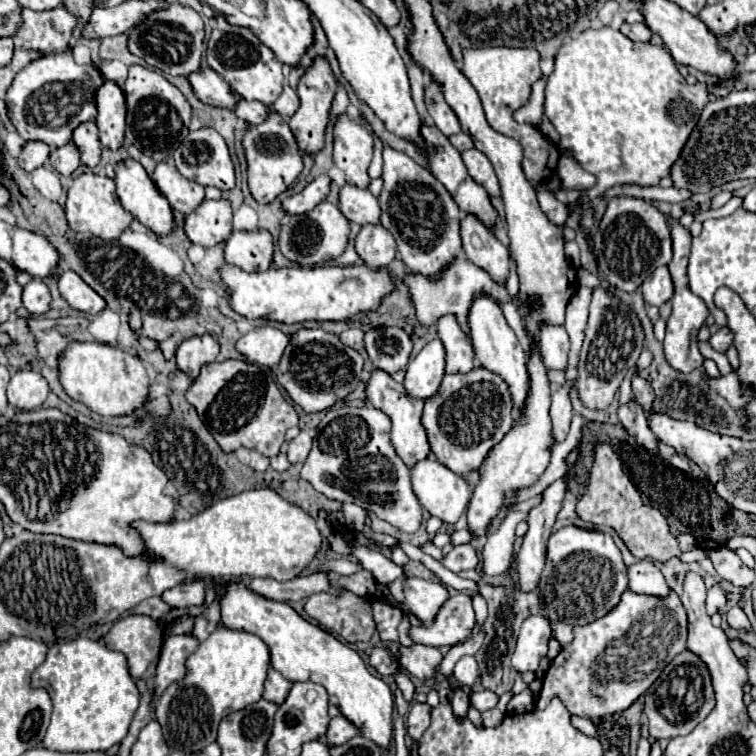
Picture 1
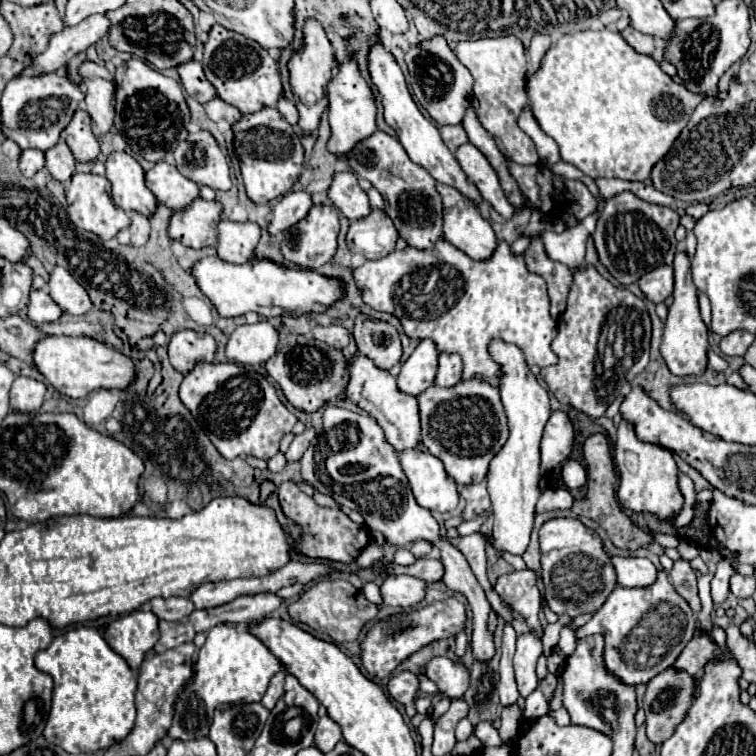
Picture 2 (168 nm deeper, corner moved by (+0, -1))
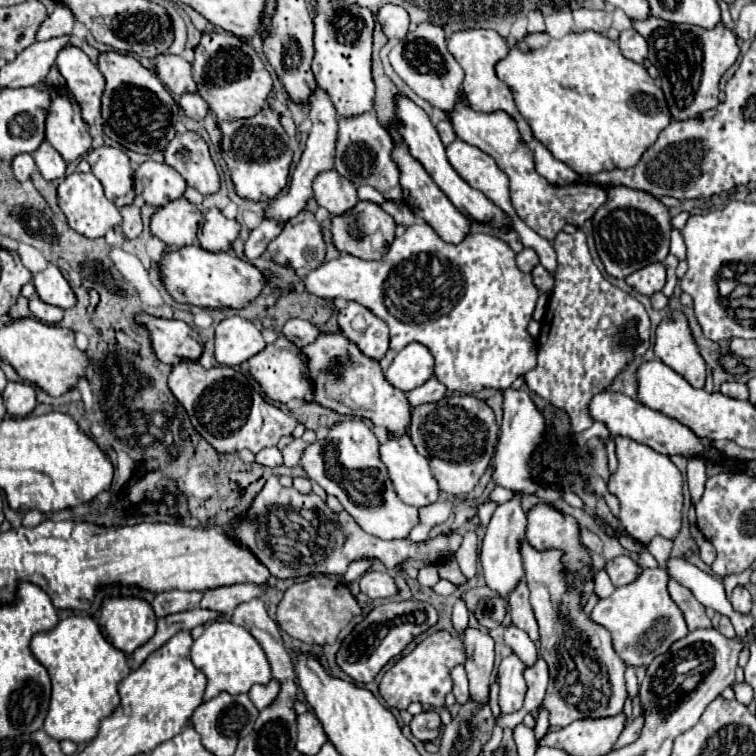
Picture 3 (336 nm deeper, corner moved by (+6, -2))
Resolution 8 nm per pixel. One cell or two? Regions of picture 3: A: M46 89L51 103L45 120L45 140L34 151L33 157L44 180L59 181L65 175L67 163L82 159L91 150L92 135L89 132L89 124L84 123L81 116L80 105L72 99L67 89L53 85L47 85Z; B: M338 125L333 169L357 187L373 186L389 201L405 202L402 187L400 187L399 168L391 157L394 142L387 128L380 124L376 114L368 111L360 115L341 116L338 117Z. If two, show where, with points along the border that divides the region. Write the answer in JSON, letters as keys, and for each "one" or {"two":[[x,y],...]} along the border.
{"A":{"two":[[45,139],[49,141],[66,163]]},"B":"one"}

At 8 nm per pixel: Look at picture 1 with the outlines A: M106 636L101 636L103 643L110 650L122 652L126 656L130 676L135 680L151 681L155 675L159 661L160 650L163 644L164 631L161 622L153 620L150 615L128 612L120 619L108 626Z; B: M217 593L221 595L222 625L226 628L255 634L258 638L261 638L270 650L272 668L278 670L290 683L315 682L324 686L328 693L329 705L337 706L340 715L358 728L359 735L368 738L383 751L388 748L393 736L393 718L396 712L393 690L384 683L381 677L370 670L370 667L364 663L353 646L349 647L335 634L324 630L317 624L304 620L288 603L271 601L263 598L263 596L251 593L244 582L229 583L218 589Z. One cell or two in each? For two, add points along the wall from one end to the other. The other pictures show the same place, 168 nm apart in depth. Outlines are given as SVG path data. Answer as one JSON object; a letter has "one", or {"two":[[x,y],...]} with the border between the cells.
{"A":"one","B":"one"}

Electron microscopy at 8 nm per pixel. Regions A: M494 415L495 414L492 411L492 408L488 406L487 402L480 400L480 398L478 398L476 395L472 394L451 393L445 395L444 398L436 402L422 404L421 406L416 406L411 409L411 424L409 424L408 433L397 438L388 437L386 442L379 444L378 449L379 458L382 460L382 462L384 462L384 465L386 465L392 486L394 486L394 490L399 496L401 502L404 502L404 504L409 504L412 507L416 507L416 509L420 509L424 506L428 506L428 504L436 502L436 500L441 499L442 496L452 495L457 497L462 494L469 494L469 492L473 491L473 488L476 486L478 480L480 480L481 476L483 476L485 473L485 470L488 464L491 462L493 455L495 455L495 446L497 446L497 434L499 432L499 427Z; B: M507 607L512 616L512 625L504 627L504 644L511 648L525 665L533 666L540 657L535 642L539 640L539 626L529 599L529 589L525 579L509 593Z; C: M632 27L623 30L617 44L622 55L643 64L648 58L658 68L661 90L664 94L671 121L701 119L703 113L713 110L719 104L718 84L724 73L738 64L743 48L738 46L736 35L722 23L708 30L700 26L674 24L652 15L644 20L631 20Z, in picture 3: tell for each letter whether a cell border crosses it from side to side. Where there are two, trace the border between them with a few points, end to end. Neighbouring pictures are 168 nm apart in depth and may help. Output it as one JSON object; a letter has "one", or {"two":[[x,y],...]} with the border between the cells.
{"A":{"two":[[408,432],[413,446],[427,460],[431,475],[442,495]]},"B":{"two":[[512,625],[519,627],[534,642]]},"C":{"two":[[631,28],[633,27],[645,39],[648,47],[647,57]]}}

